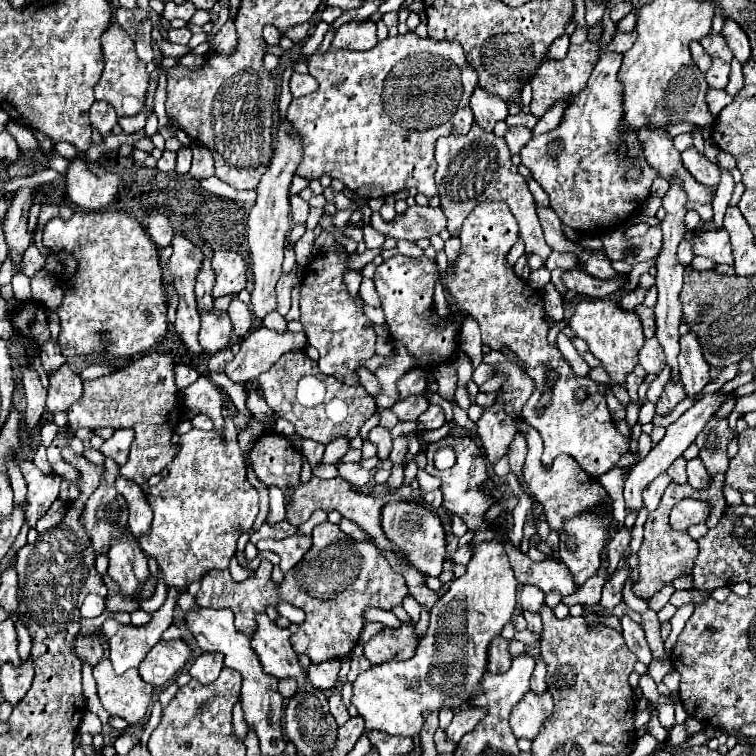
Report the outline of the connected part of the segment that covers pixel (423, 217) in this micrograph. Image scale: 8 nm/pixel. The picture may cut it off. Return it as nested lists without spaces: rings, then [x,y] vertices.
[[[413,205],[405,213],[397,215],[393,221],[383,221],[379,213],[373,213],[371,225],[387,237],[417,241],[417,239],[431,237],[431,235],[437,235],[439,231],[443,231],[445,215],[443,215],[441,207]]]

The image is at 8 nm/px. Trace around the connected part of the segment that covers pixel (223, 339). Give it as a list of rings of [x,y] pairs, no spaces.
[[[205,309],[201,311],[201,333],[199,343],[207,353],[217,353],[225,349],[231,341],[231,319],[227,311]]]

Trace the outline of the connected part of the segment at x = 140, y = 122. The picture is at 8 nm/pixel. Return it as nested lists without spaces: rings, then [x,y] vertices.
[[[143,109],[143,111],[137,113],[135,117],[121,117],[121,119],[119,119],[119,125],[123,127],[125,133],[133,133],[133,131],[139,131],[139,129],[145,127],[147,117],[149,117],[149,111]]]

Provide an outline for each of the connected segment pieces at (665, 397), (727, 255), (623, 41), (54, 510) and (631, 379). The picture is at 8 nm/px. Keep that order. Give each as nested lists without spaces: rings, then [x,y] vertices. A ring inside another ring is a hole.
[[[669,379],[667,385],[665,385],[665,389],[663,389],[663,393],[661,393],[661,397],[659,397],[659,401],[657,401],[657,413],[659,415],[667,415],[685,397],[687,395],[685,395],[685,389],[681,387],[681,379],[677,379],[675,383],[673,383],[673,379]]]
[[[713,229],[713,231],[695,231],[695,237],[691,239],[693,253],[713,259],[715,263],[727,263],[733,265],[731,255],[731,243],[729,233],[725,229]]]
[[[617,31],[615,37],[613,37],[613,41],[607,45],[607,49],[609,49],[609,51],[625,53],[627,49],[631,49],[631,45],[635,43],[635,39],[637,39],[635,31],[631,31],[631,33],[621,33],[621,31]]]
[[[61,499],[53,501],[51,509],[47,511],[47,515],[43,515],[43,517],[41,517],[41,521],[37,521],[37,527],[35,527],[35,529],[37,529],[39,533],[43,533],[43,531],[47,531],[47,529],[51,529],[51,527],[61,525],[61,521],[63,521],[63,517],[65,517],[65,513],[67,513],[67,503],[65,503],[65,501],[61,501]]]
[[[630,373],[626,377],[626,389],[629,397],[637,406],[639,406],[638,389],[642,382],[643,379],[636,376],[634,373]]]

